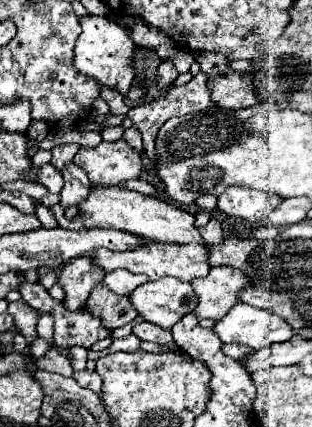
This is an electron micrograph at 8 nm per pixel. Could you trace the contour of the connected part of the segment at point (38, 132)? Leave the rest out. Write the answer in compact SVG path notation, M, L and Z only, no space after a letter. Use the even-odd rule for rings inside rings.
M33 119L31 125L29 125L29 129L27 129L27 137L33 139L33 141L43 141L43 139L47 137L47 133L49 133L47 121L37 121L37 119Z

